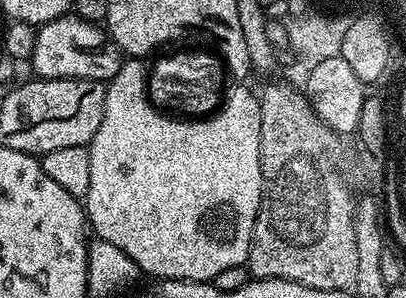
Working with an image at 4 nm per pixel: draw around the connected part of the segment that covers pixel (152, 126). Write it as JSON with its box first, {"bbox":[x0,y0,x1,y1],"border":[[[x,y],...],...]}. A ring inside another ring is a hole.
{"bbox":[86,58,264,282],"border":[[[138,58],[121,61],[118,72],[107,83],[104,91],[104,111],[102,124],[98,124],[98,132],[88,143],[90,152],[90,188],[86,195],[86,218],[90,230],[99,241],[114,244],[114,248],[122,248],[130,260],[134,260],[137,271],[153,274],[156,280],[179,280],[181,282],[212,282],[218,272],[235,265],[245,265],[252,247],[252,233],[256,227],[256,217],[260,211],[260,197],[264,195],[264,181],[260,167],[260,99],[244,87],[236,87],[227,91],[219,110],[211,116],[199,120],[181,120],[169,116],[153,106],[148,99],[148,70],[145,63]]]}

